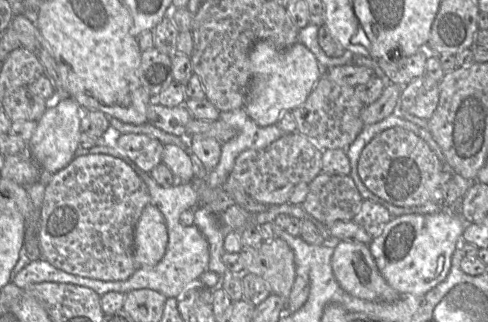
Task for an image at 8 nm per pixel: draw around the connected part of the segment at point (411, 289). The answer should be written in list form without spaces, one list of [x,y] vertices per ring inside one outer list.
[[[444,209],[432,215],[408,214],[391,219],[385,225],[382,234],[373,238],[369,249],[379,272],[390,287],[400,294],[422,296],[446,279],[456,243],[463,234],[464,228],[464,220],[454,209]]]

